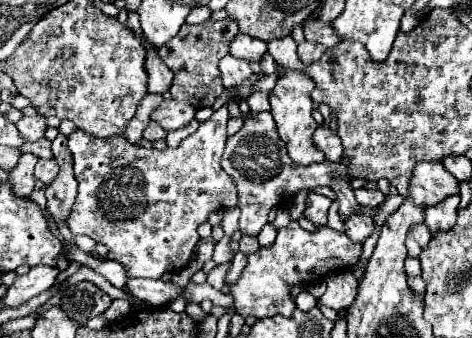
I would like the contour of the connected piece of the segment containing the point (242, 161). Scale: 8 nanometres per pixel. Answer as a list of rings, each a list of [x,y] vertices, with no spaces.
[[[259,112],[245,116],[243,128],[227,140],[221,168],[233,178],[237,186],[237,208],[241,210],[239,228],[247,236],[257,236],[261,228],[267,224],[267,214],[273,206],[291,202],[293,194],[299,190],[311,190],[317,186],[329,186],[329,180],[333,178],[333,168],[341,172],[341,176],[349,176],[343,162],[333,164],[329,160],[321,163],[314,163],[309,166],[295,164],[285,148],[285,142],[279,138],[275,122],[271,112]]]

